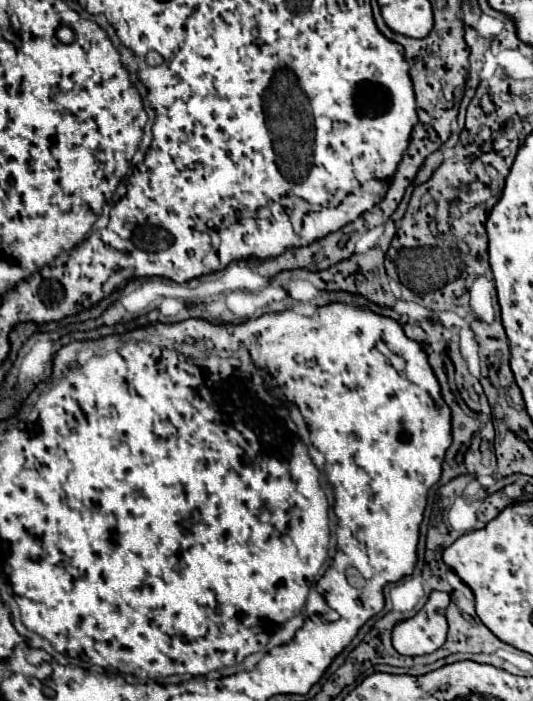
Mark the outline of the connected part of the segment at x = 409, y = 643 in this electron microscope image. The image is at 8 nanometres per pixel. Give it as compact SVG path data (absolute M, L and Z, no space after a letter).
M433 591L425 607L411 619L401 621L393 629L393 647L401 655L427 655L445 643L447 621L445 609L451 597L443 591Z

